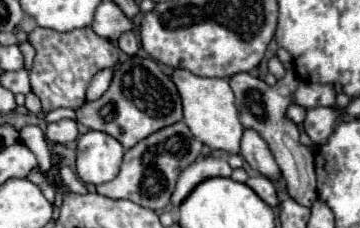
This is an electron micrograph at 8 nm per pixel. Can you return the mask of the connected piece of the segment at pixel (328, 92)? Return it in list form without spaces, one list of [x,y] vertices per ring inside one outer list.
[[[301,83],[293,95],[295,103],[303,107],[331,107],[335,105],[335,87],[333,85],[313,85],[313,83]]]

